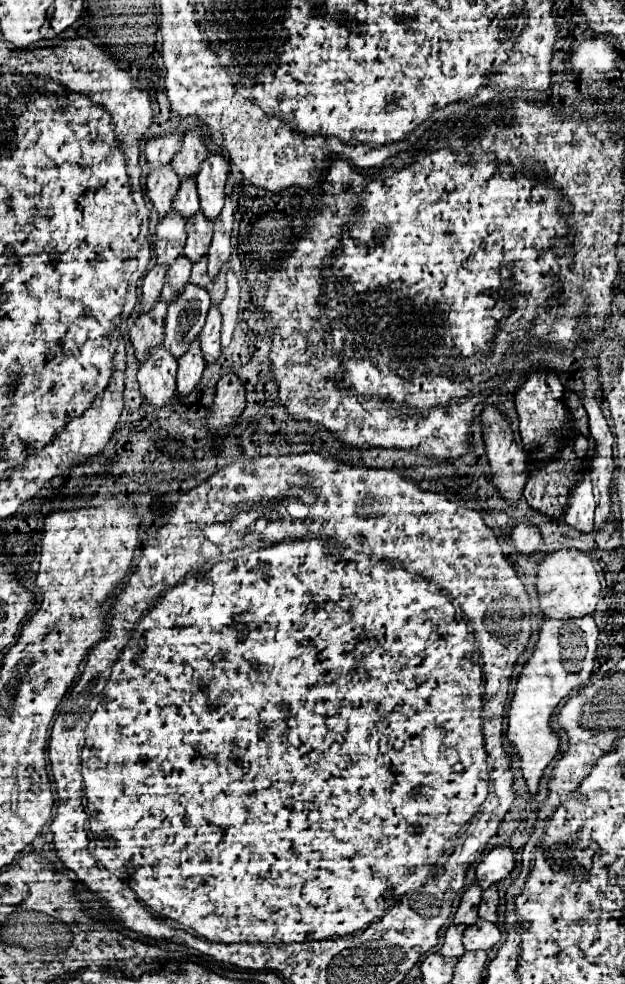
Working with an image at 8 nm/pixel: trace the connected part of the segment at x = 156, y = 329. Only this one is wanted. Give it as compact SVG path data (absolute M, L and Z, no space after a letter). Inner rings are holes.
M160 299L150 313L142 313L130 329L130 341L136 351L136 359L146 359L148 351L164 343L164 315L166 303Z

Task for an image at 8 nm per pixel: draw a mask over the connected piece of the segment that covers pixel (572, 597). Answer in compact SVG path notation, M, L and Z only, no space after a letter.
M558 551L538 561L538 595L540 607L550 619L572 619L592 615L600 599L598 573L588 555L580 551Z

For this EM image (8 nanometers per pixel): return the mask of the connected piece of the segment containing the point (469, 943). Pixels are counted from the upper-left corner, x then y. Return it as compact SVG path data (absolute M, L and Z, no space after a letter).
M478 919L472 927L464 931L464 947L466 951L490 951L500 941L500 929L494 923Z

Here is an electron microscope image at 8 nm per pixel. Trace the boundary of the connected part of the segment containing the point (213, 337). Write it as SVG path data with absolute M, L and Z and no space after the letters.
M216 305L210 307L206 325L200 333L200 347L206 363L216 363L216 359L222 355L222 345L220 345L220 311Z

